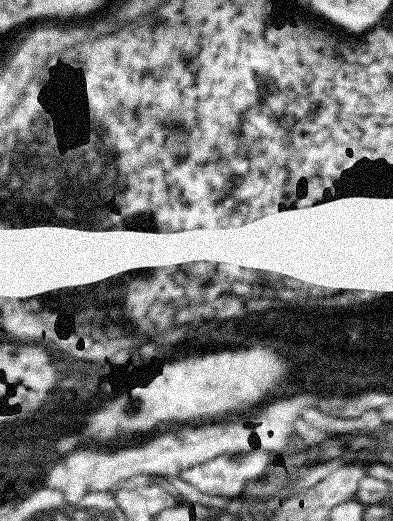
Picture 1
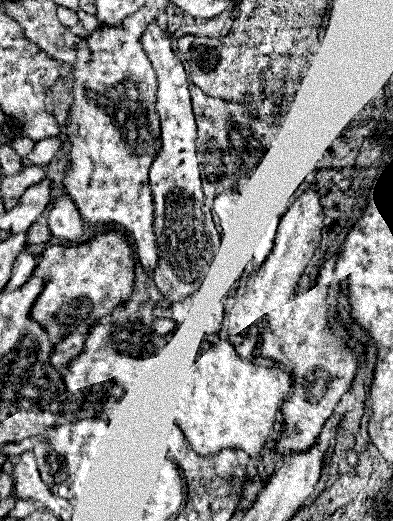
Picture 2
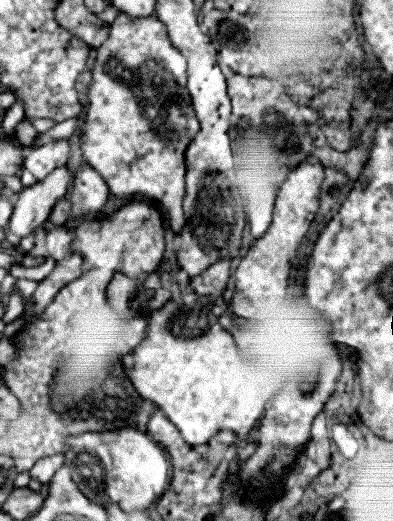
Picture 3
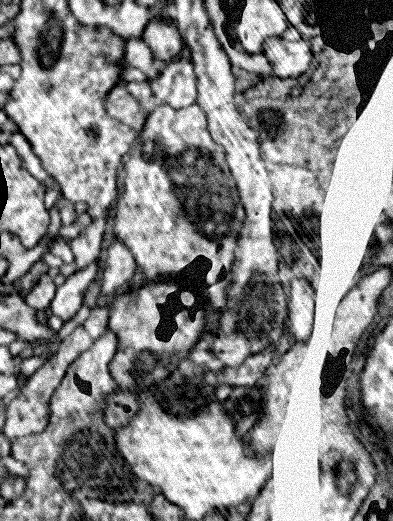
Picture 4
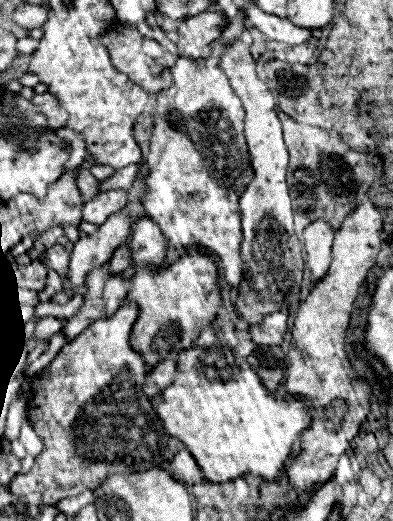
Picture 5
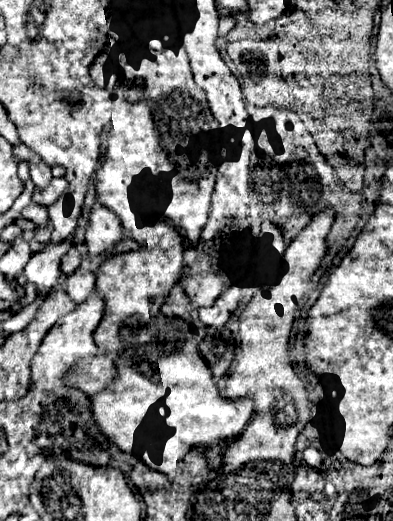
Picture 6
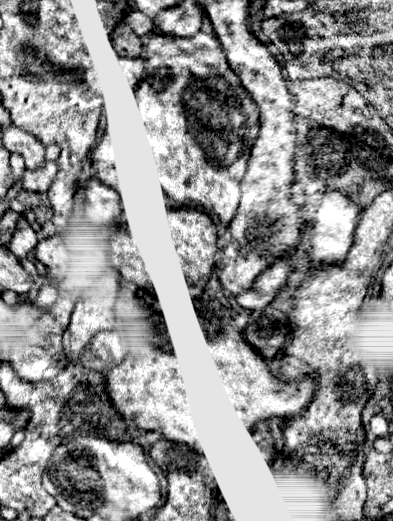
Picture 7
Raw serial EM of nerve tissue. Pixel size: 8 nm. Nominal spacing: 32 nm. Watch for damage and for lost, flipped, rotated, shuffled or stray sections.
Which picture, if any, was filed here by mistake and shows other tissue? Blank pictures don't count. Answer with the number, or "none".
1

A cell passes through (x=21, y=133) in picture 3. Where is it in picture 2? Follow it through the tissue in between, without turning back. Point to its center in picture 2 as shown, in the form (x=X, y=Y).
(x=11, y=162)

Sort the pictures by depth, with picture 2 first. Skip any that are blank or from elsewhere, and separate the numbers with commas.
2, 5, 3, 4, 6, 7

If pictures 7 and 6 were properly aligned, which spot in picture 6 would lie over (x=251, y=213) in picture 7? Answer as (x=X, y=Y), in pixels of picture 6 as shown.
(x=219, y=229)

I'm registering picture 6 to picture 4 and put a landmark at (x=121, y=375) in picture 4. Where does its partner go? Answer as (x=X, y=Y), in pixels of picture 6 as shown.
(x=106, y=342)

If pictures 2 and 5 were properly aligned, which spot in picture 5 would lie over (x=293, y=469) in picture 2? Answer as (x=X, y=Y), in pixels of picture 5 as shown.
(x=310, y=494)

